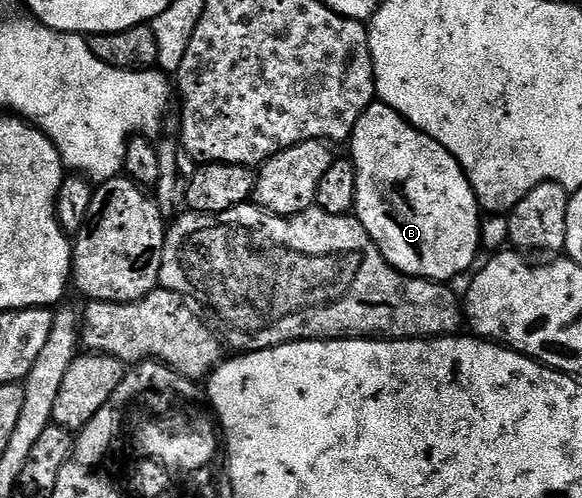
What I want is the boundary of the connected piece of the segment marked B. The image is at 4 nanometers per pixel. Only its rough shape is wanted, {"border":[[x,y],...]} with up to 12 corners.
{"border":[[377,99],[350,132],[353,212],[399,273],[475,268],[478,196]]}

